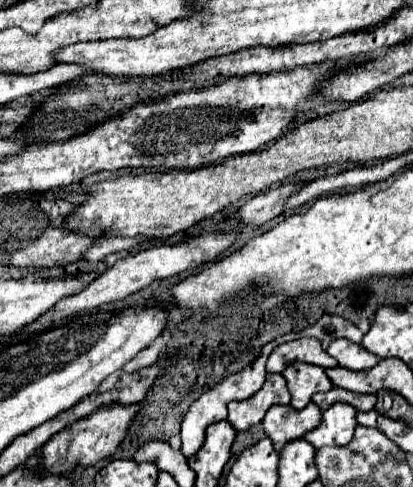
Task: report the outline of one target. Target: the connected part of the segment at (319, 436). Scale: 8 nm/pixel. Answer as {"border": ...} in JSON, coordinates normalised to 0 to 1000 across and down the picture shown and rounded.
{"border":[[[811,828],[797,844],[782,848],[782,864],[768,881],[738,889],[734,901],[743,901],[763,922],[782,914],[840,914],[855,897],[855,881],[864,877],[860,864],[864,840],[855,840],[840,828]]]}

